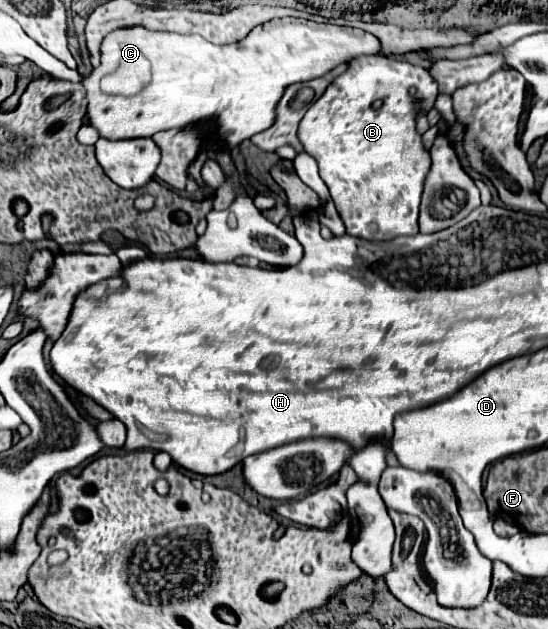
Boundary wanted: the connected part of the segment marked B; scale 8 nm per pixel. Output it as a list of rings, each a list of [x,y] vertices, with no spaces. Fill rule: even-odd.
[[[369,55],[369,57],[357,57],[349,63],[347,71],[341,73],[339,77],[333,79],[333,83],[327,87],[327,91],[311,103],[311,107],[307,109],[305,117],[301,119],[299,123],[299,141],[303,143],[305,151],[317,161],[319,165],[319,175],[321,179],[325,181],[325,185],[329,187],[329,193],[331,193],[331,199],[337,207],[337,213],[345,225],[345,231],[347,235],[353,235],[353,237],[361,237],[361,239],[369,239],[369,241],[389,241],[389,239],[395,239],[399,235],[417,235],[419,233],[419,227],[417,227],[417,215],[419,215],[419,203],[421,203],[421,193],[423,193],[423,183],[425,183],[425,177],[429,173],[429,167],[431,167],[431,157],[429,157],[429,151],[423,147],[421,143],[421,135],[417,133],[415,129],[415,97],[411,95],[411,87],[419,87],[417,91],[417,111],[421,107],[421,93],[429,93],[429,109],[433,107],[433,101],[437,97],[437,83],[435,79],[419,65],[411,65],[407,61],[401,61],[401,59],[395,59],[395,57],[381,57],[381,55]],[[381,99],[383,105],[381,109],[373,109],[371,103]]]

